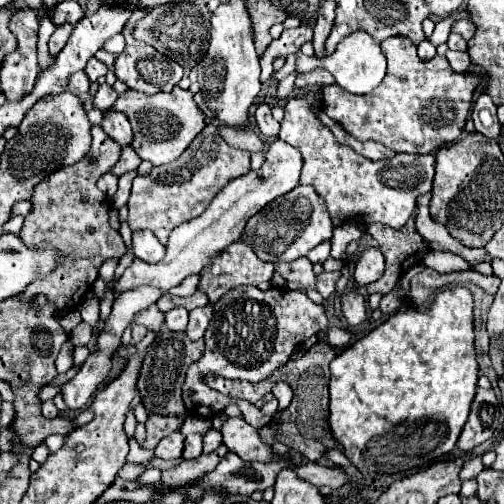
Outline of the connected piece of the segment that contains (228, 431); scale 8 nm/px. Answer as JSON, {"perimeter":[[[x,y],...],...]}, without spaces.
{"perimeter":[[[241,416],[239,418],[227,418],[225,424],[219,428],[223,434],[223,444],[229,448],[229,452],[235,452],[239,458],[251,462],[271,462],[277,460],[273,456],[273,450],[267,448],[257,434],[257,428],[247,424]]]}

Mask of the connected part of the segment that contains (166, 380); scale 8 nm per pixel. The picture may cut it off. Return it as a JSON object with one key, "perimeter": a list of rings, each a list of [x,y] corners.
{"perimeter":[[[161,330],[157,340],[147,348],[143,356],[143,364],[139,370],[139,380],[137,380],[137,390],[141,394],[141,402],[149,412],[159,412],[159,414],[183,414],[185,406],[181,400],[181,384],[183,376],[187,372],[187,366],[199,356],[203,356],[203,340],[189,340],[185,332],[171,332],[171,330]]]}

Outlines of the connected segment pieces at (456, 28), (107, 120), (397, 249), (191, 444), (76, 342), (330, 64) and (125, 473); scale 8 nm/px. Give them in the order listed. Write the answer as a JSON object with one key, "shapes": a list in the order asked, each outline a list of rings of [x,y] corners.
{"shapes":[[[[459,20],[459,22],[453,24],[451,30],[453,30],[453,32],[459,32],[465,40],[471,40],[473,34],[475,34],[475,24],[473,24],[471,20]]],[[[107,110],[103,114],[103,122],[101,128],[121,146],[129,146],[131,142],[131,124],[127,120],[127,116],[123,116],[123,112],[115,112],[115,110]]],[[[417,207],[414,209],[411,220],[399,228],[399,230],[393,230],[393,228],[387,228],[383,224],[369,224],[365,228],[365,232],[369,236],[373,236],[385,256],[385,274],[371,282],[367,286],[367,292],[369,294],[389,294],[397,280],[413,266],[417,266],[423,256],[427,254],[429,250],[429,244],[421,238],[421,234],[417,232],[415,228],[415,217],[417,214]]],[[[189,434],[185,438],[185,450],[183,450],[183,458],[199,458],[203,450],[203,438],[201,434]]],[[[81,322],[77,324],[71,334],[69,334],[69,340],[73,346],[87,346],[87,342],[91,340],[91,326],[87,322]]],[[[363,30],[353,32],[345,40],[341,40],[337,44],[337,50],[331,56],[327,56],[327,58],[310,57],[300,51],[297,52],[296,56],[296,67],[300,72],[305,73],[316,68],[325,68],[325,70],[329,70],[335,76],[337,84],[341,88],[345,88],[347,92],[351,92],[351,94],[369,94],[385,78],[385,56],[383,56],[379,44]]],[[[147,462],[147,464],[125,464],[119,472],[117,472],[117,476],[119,478],[123,478],[123,480],[135,480],[143,470],[147,470],[147,468],[151,468],[153,464],[151,462]]]]}

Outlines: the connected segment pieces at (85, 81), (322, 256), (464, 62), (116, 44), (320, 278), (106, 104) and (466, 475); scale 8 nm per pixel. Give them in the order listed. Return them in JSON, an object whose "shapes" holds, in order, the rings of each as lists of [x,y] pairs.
{"shapes":[[[[75,72],[75,74],[69,76],[67,90],[73,92],[75,96],[79,96],[79,98],[85,98],[85,96],[87,96],[89,86],[91,86],[91,82],[89,82],[89,78],[87,78],[85,72]]],[[[323,242],[321,246],[317,246],[317,248],[313,248],[311,252],[307,252],[307,258],[315,264],[315,262],[325,262],[327,260],[327,256],[329,256],[329,242]]],[[[447,50],[447,60],[451,64],[451,68],[455,72],[467,72],[469,66],[471,66],[471,60],[469,60],[469,54],[467,52],[453,52],[453,50]]],[[[115,34],[113,38],[109,38],[105,44],[103,44],[103,48],[101,50],[105,50],[105,52],[111,52],[111,54],[121,54],[123,50],[125,50],[125,38],[123,38],[123,34]]],[[[321,272],[317,274],[317,280],[315,280],[315,286],[317,286],[317,292],[327,300],[333,292],[335,292],[335,282],[339,280],[339,272]]],[[[101,84],[99,86],[99,90],[97,90],[97,94],[95,94],[95,106],[101,110],[101,112],[105,112],[107,108],[111,108],[113,106],[113,102],[117,100],[117,92],[109,86],[109,84]]],[[[481,456],[473,458],[473,460],[467,460],[465,466],[463,466],[463,474],[461,474],[461,480],[469,480],[473,476],[477,476],[481,470],[485,470],[485,464],[481,460]]]]}

